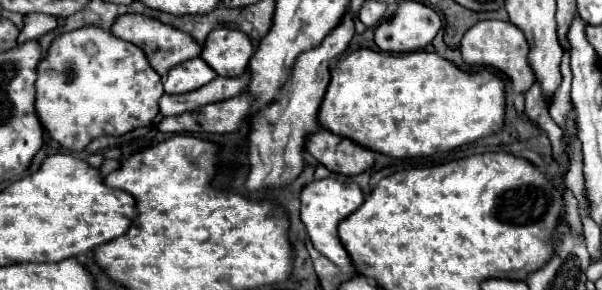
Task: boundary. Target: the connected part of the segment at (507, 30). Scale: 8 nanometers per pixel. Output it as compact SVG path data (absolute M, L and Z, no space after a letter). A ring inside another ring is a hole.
M502 20L476 22L464 34L464 38L460 42L460 52L462 52L462 58L466 64L472 64L472 66L484 66L486 64L486 66L494 66L494 68L506 72L512 78L512 86L516 92L524 92L536 82L536 74L534 74L532 66L528 64L530 46L526 42L526 36L512 22L502 22Z

